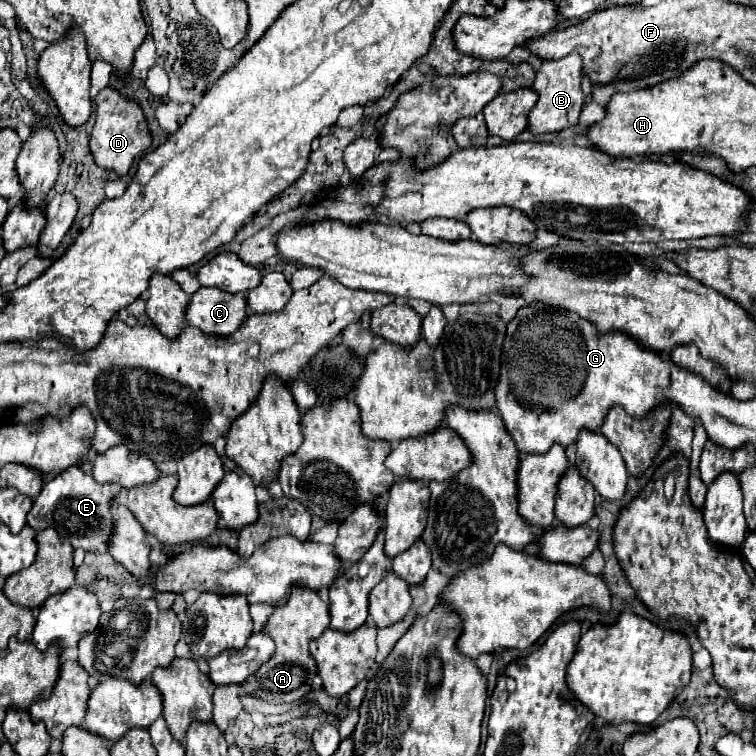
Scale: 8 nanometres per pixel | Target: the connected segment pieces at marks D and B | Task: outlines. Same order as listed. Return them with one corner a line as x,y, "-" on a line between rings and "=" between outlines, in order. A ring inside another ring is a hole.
104,88
100,94
96,94
94,102
96,102
96,124
90,136
90,152
94,156
94,162
100,168
114,170
118,176
126,176
134,158
140,152
144,152
152,142
142,108
136,102
126,100
118,90
112,88
=
572,52
564,56
562,60
546,60
542,62
540,70
536,72
532,90
538,92
538,102
530,110
528,116
528,132
532,134
546,134
546,132
560,132
566,128
572,128
578,124
578,116
584,106
584,94
582,94
582,76
580,76
580,64
582,58
578,52

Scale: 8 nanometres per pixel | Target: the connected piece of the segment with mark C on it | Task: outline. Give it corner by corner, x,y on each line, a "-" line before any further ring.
200,288
186,310
190,326
204,334
230,336
234,334
248,316
246,296
242,292
230,294
220,288

